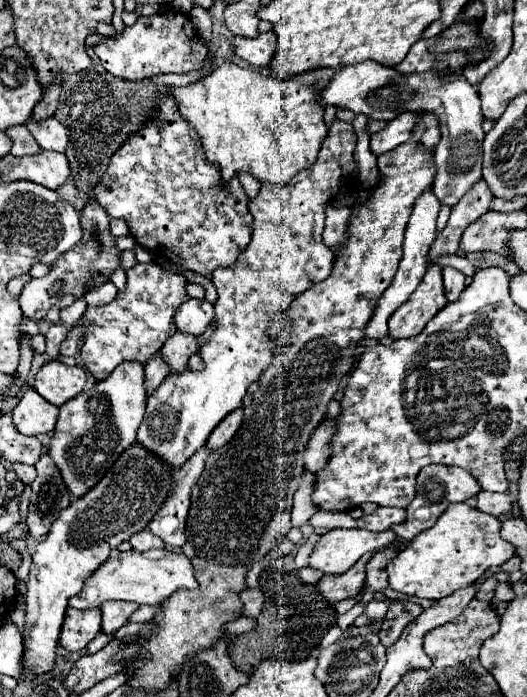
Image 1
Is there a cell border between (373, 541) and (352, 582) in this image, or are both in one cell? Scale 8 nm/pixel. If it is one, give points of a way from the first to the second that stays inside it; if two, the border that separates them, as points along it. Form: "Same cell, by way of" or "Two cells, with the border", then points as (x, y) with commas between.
Two cells, with the border (324, 574), (344, 574), (347, 570), (351, 569), (351, 566), (355, 565), (355, 562), (359, 561), (359, 558), (363, 557), (363, 554), (376, 553)

